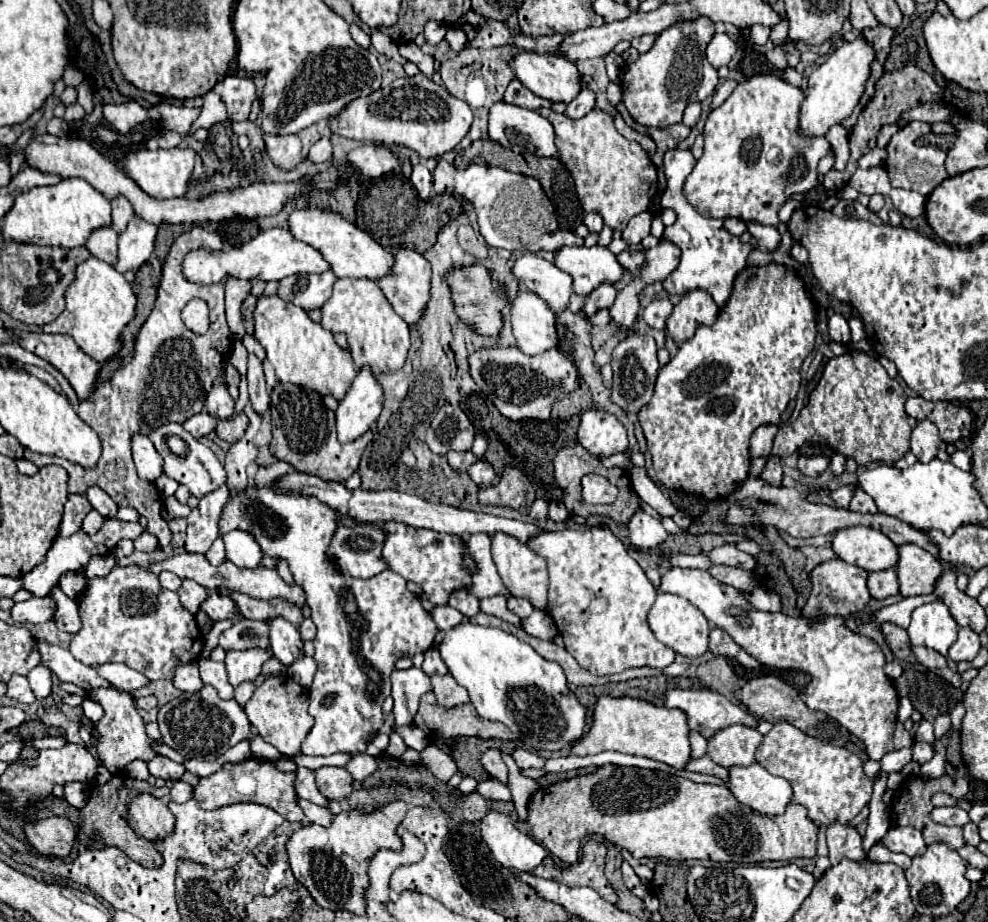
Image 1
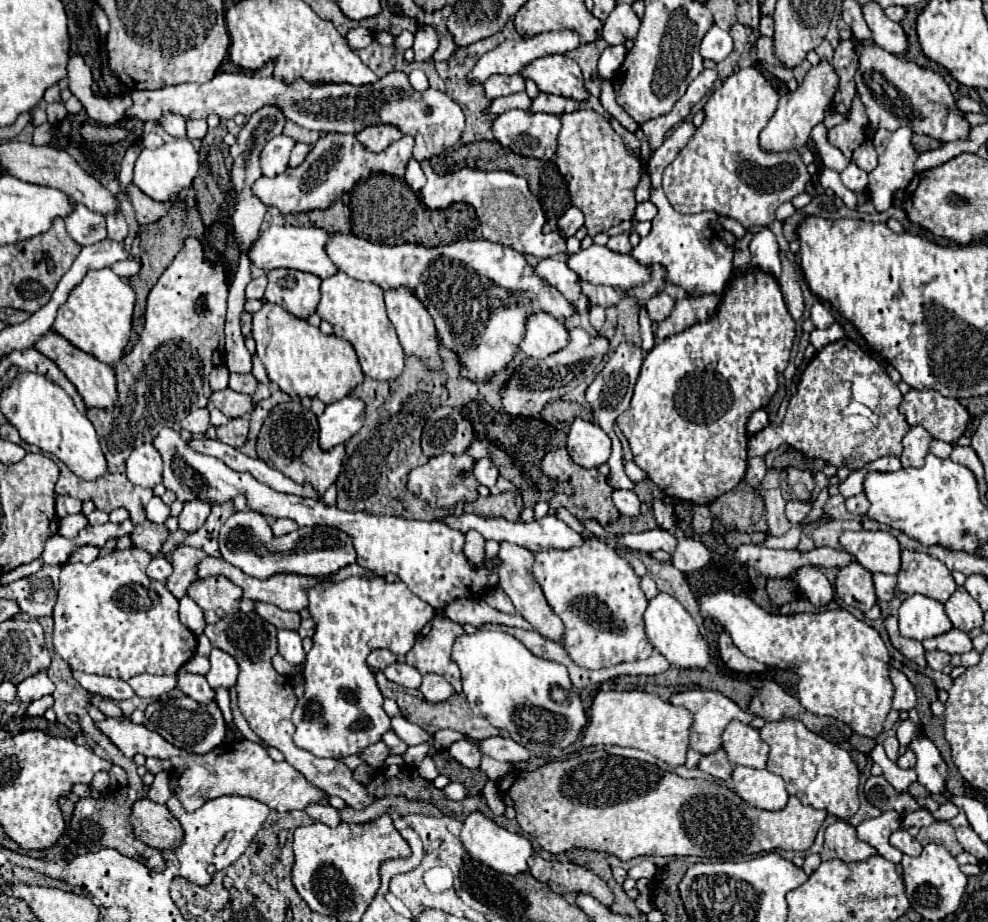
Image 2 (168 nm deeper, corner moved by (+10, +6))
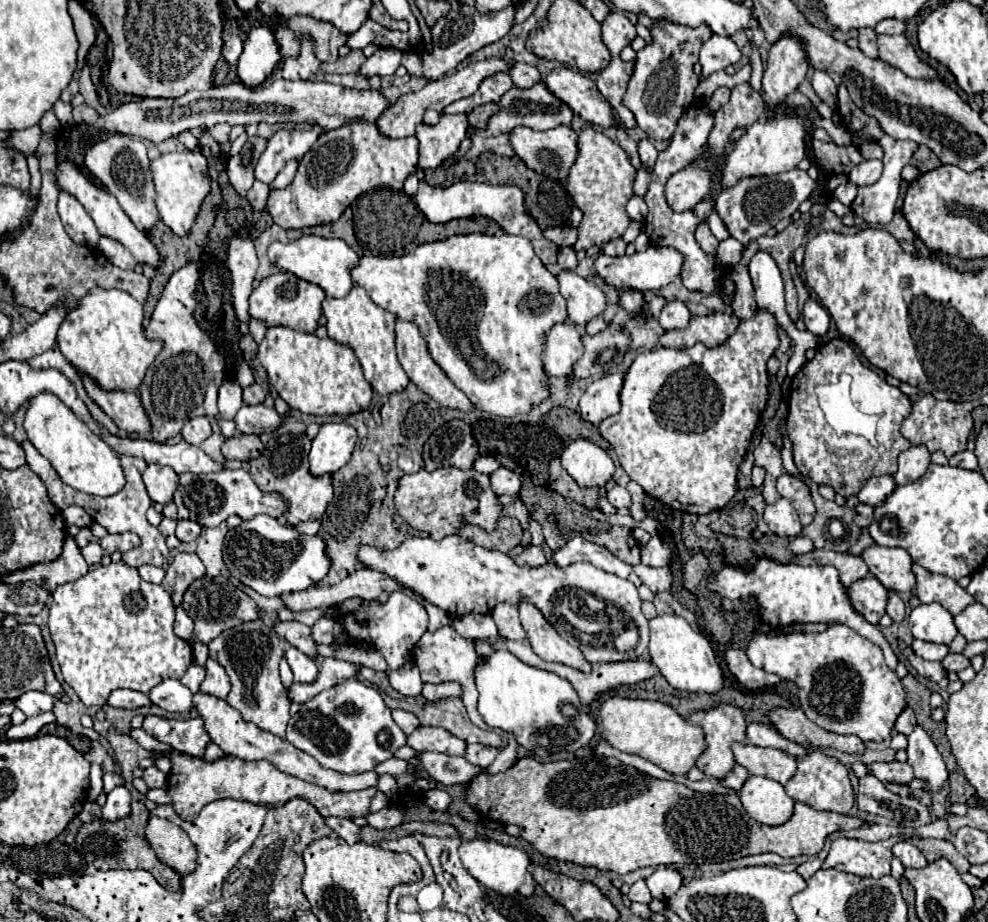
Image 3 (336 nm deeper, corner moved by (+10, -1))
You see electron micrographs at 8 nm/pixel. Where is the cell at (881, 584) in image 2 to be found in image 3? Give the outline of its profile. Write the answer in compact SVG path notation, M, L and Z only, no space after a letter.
M889 590L889 602L887 602L887 614L891 616L891 620L893 622L903 622L903 618L905 618L905 604L903 604L903 600L893 592L893 590Z

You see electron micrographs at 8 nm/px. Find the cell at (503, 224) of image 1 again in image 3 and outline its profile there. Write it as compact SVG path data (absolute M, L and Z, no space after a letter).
M427 182L419 184L415 194L415 202L419 210L427 216L429 222L449 222L453 218L467 218L467 216L487 216L499 222L499 226L507 234L519 234L529 238L535 248L535 254L543 260L545 266L557 262L557 244L543 238L537 222L523 212L523 192L517 186L491 186L491 184L477 184L477 182L457 182L449 188L433 188Z

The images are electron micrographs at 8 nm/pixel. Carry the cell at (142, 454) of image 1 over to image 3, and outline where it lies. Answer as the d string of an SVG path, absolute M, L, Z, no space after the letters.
M149 464L143 472L143 482L147 486L149 498L161 506L173 502L173 494L177 490L177 474L171 468Z

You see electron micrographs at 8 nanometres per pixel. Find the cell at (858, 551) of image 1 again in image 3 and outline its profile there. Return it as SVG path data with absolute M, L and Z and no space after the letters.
M869 546L863 554L869 572L879 578L879 582L895 592L913 592L915 576L911 570L911 556L903 548L885 548L885 546Z

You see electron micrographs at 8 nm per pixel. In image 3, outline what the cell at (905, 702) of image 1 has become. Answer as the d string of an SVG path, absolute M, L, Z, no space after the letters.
M757 558L753 566L733 568L721 566L719 572L711 572L707 578L707 592L717 594L719 598L741 600L753 598L759 606L759 618L769 626L789 626L789 624L845 624L853 628L863 638L871 640L883 650L885 662L891 670L897 666L897 656L893 654L889 642L881 634L879 626L869 624L853 606L847 594L847 588L839 580L839 572L833 566L799 566L799 564L779 564L771 558Z

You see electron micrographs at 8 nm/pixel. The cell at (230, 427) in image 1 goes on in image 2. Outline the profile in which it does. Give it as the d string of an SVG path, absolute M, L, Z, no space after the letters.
M235 417L227 425L217 427L217 439L223 441L225 445L241 447L247 441L247 437L245 437L247 435L247 427L249 427L247 417Z

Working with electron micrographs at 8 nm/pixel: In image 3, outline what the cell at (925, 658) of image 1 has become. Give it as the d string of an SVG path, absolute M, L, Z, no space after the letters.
M949 654L949 656L943 658L943 666L945 666L945 670L949 670L949 672L959 672L959 670L971 666L971 660L965 658L963 654Z

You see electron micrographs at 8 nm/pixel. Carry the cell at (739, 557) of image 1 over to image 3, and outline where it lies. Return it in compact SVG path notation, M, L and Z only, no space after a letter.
M813 550L809 554L797 556L795 564L799 566L835 566L839 570L843 586L851 586L853 582L869 576L869 568L861 556L835 552L835 550Z

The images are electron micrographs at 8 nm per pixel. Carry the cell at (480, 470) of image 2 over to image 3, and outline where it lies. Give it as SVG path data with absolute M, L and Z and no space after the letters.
M499 468L493 476L491 476L491 486L493 486L493 492L497 496L501 494L519 494L521 490L521 480L507 468Z

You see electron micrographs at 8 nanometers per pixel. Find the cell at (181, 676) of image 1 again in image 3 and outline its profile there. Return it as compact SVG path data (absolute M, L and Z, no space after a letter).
M197 692L193 696L193 702L195 702L195 710L201 714L201 718L205 722L207 734L229 756L235 756L235 758L241 758L241 760L269 760L281 772L287 772L287 774L297 776L301 780L307 780L311 784L323 786L329 792L353 792L353 790L365 790L365 788L377 786L379 774L375 774L375 772L341 774L341 772L335 772L335 770L321 768L321 764L313 756L309 756L307 752L301 752L299 748L293 748L293 744L289 744L287 740L281 740L275 734L269 734L265 730L259 730L253 722L245 722L241 718L241 714L235 708L231 708L221 698L215 698L215 696L207 696L207 694Z

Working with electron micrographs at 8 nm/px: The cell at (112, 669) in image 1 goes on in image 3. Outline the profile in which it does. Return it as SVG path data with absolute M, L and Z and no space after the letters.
M163 680L149 692L149 698L159 708L169 712L191 712L193 710L193 692L179 680Z

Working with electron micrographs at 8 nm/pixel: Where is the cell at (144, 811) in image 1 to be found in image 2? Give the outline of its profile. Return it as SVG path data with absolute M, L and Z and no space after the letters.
M147 797L133 803L131 825L135 837L155 849L175 849L183 839L183 829L169 809Z

